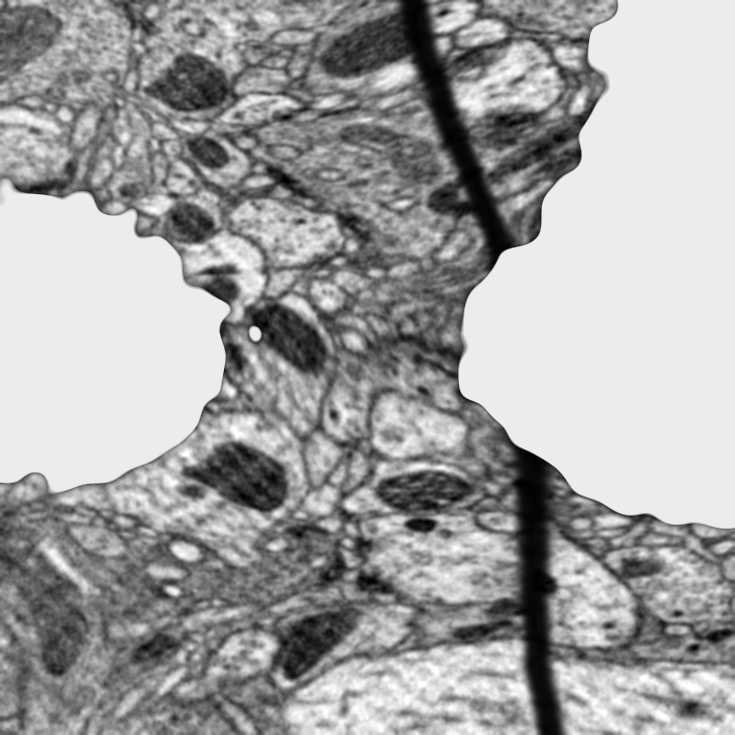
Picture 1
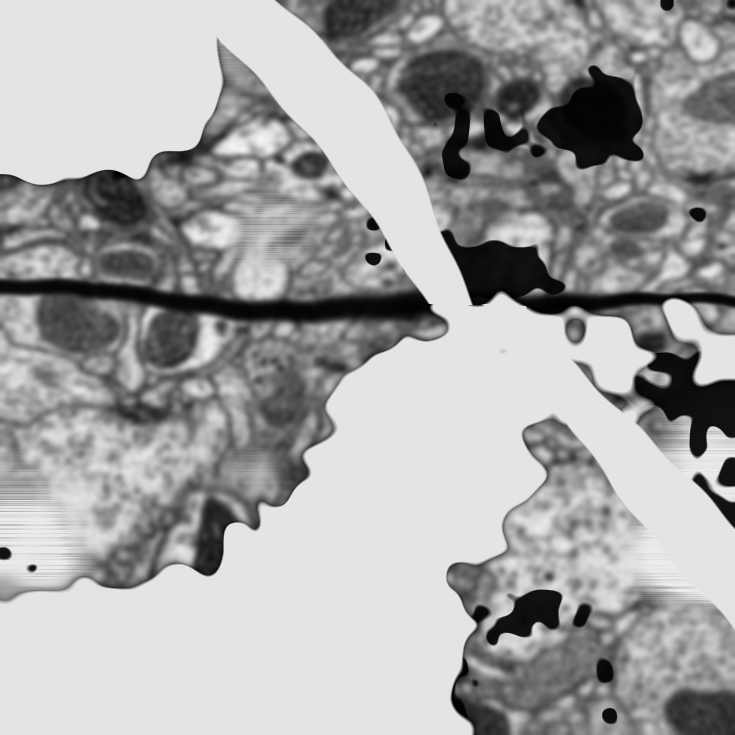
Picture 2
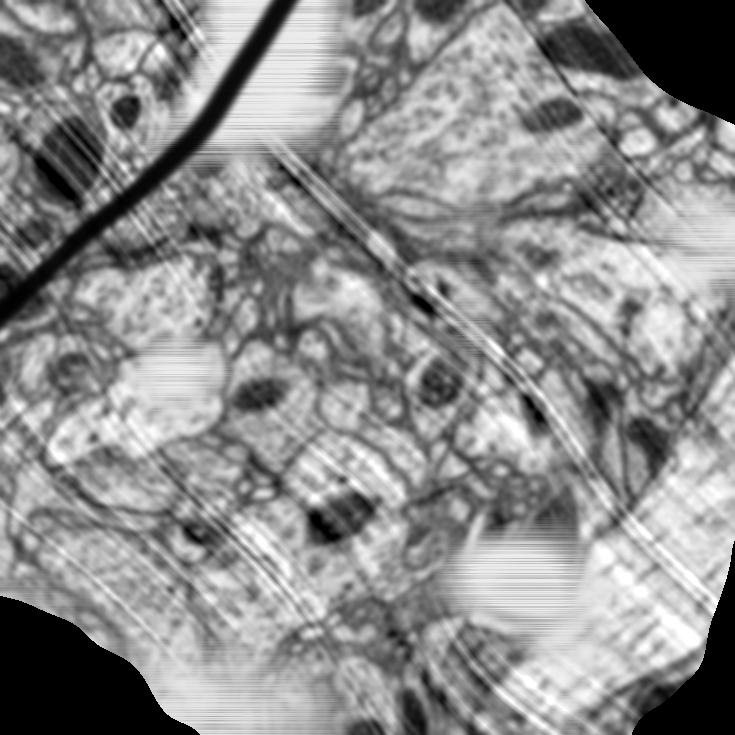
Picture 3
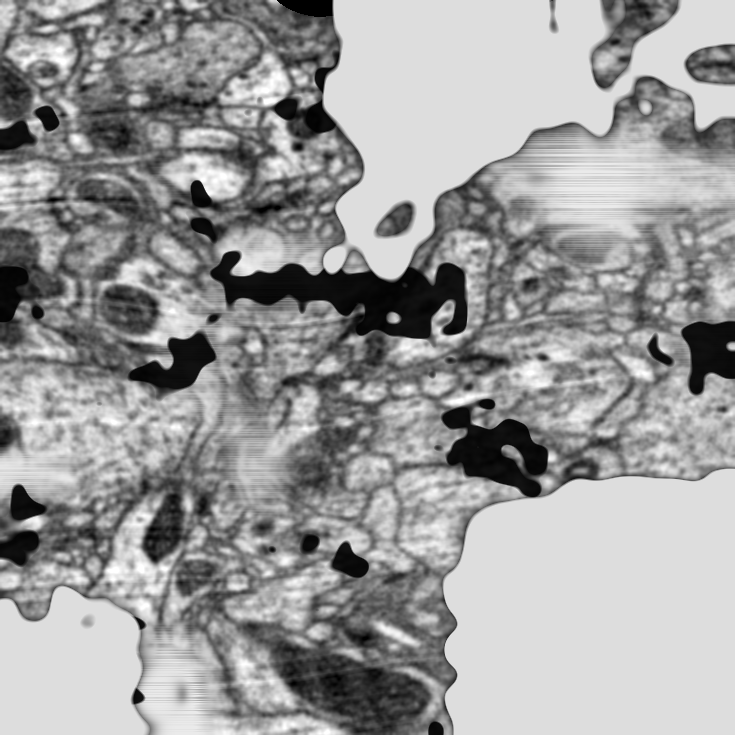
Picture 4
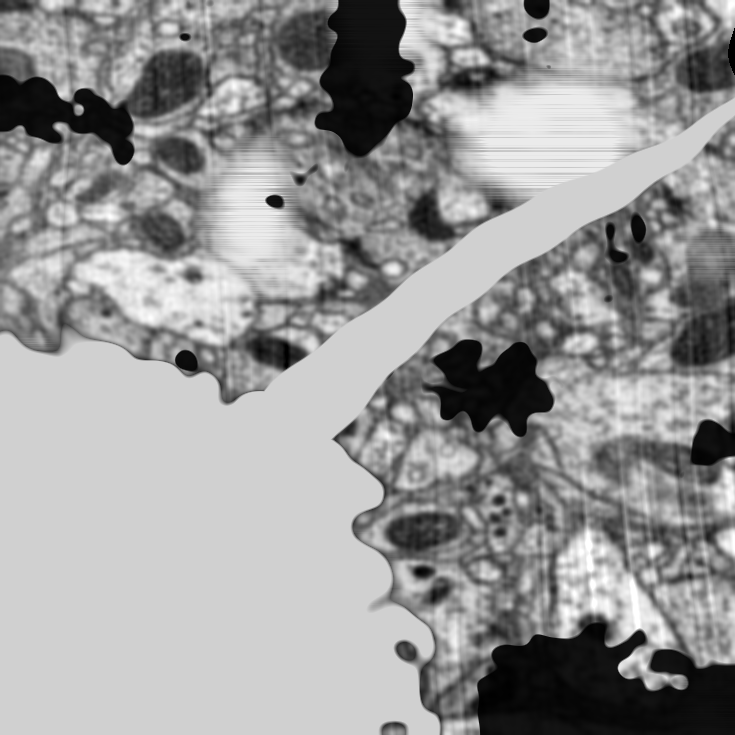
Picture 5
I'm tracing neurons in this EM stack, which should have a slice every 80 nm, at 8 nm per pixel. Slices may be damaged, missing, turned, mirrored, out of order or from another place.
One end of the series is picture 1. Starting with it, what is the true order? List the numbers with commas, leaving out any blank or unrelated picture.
1, 5, 3, 4, 2

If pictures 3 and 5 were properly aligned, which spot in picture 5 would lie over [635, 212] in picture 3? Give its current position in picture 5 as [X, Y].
[675, 580]

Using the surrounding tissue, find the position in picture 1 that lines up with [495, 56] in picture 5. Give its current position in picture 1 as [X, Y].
[509, 27]

